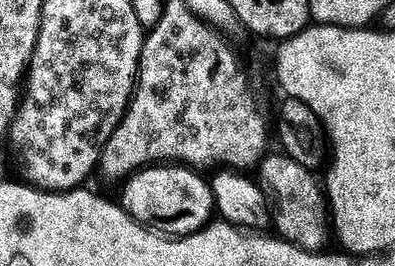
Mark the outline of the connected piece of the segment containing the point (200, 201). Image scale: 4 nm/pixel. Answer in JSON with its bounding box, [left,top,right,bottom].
[120,163,216,238]

